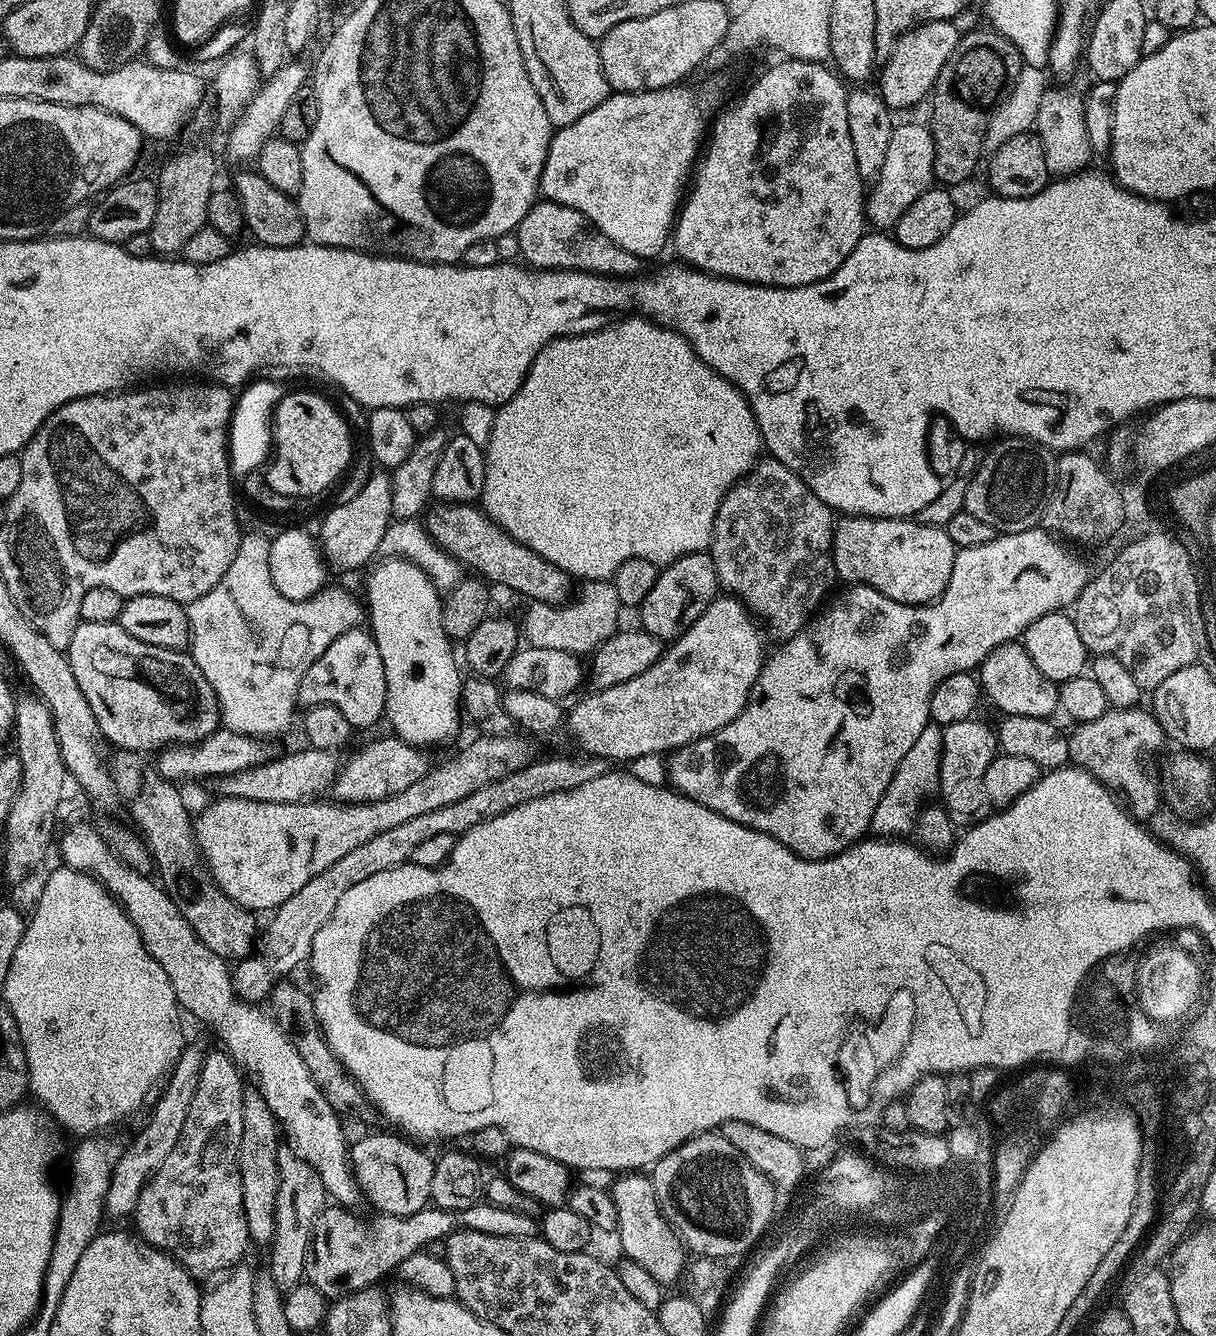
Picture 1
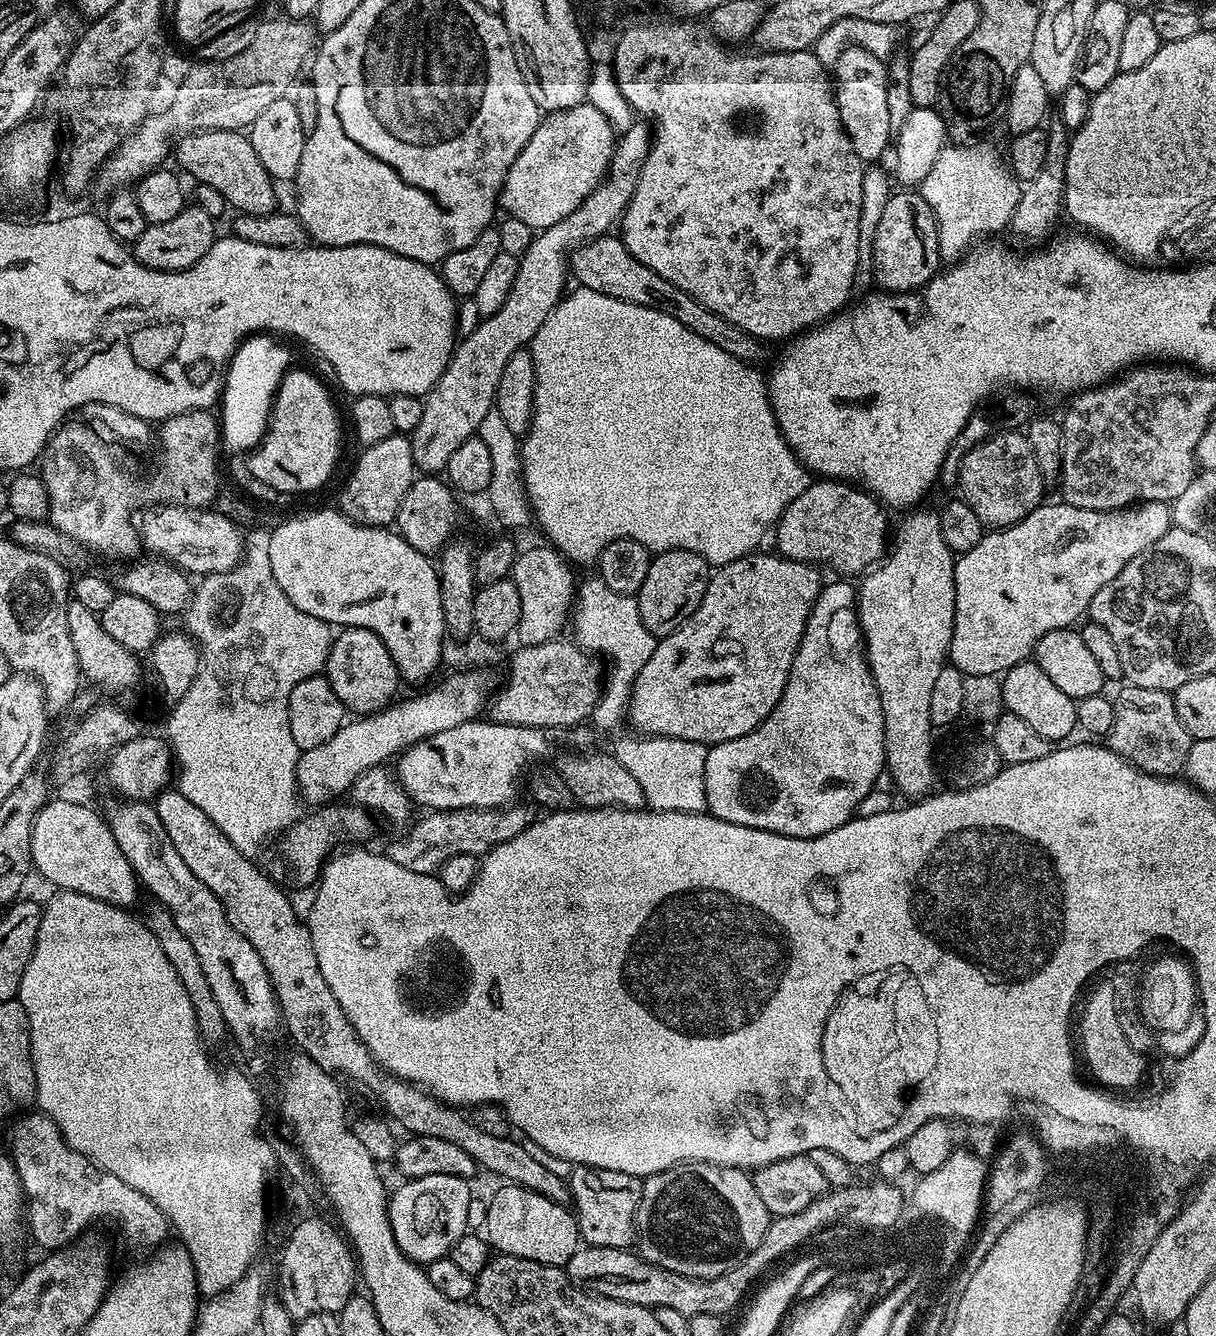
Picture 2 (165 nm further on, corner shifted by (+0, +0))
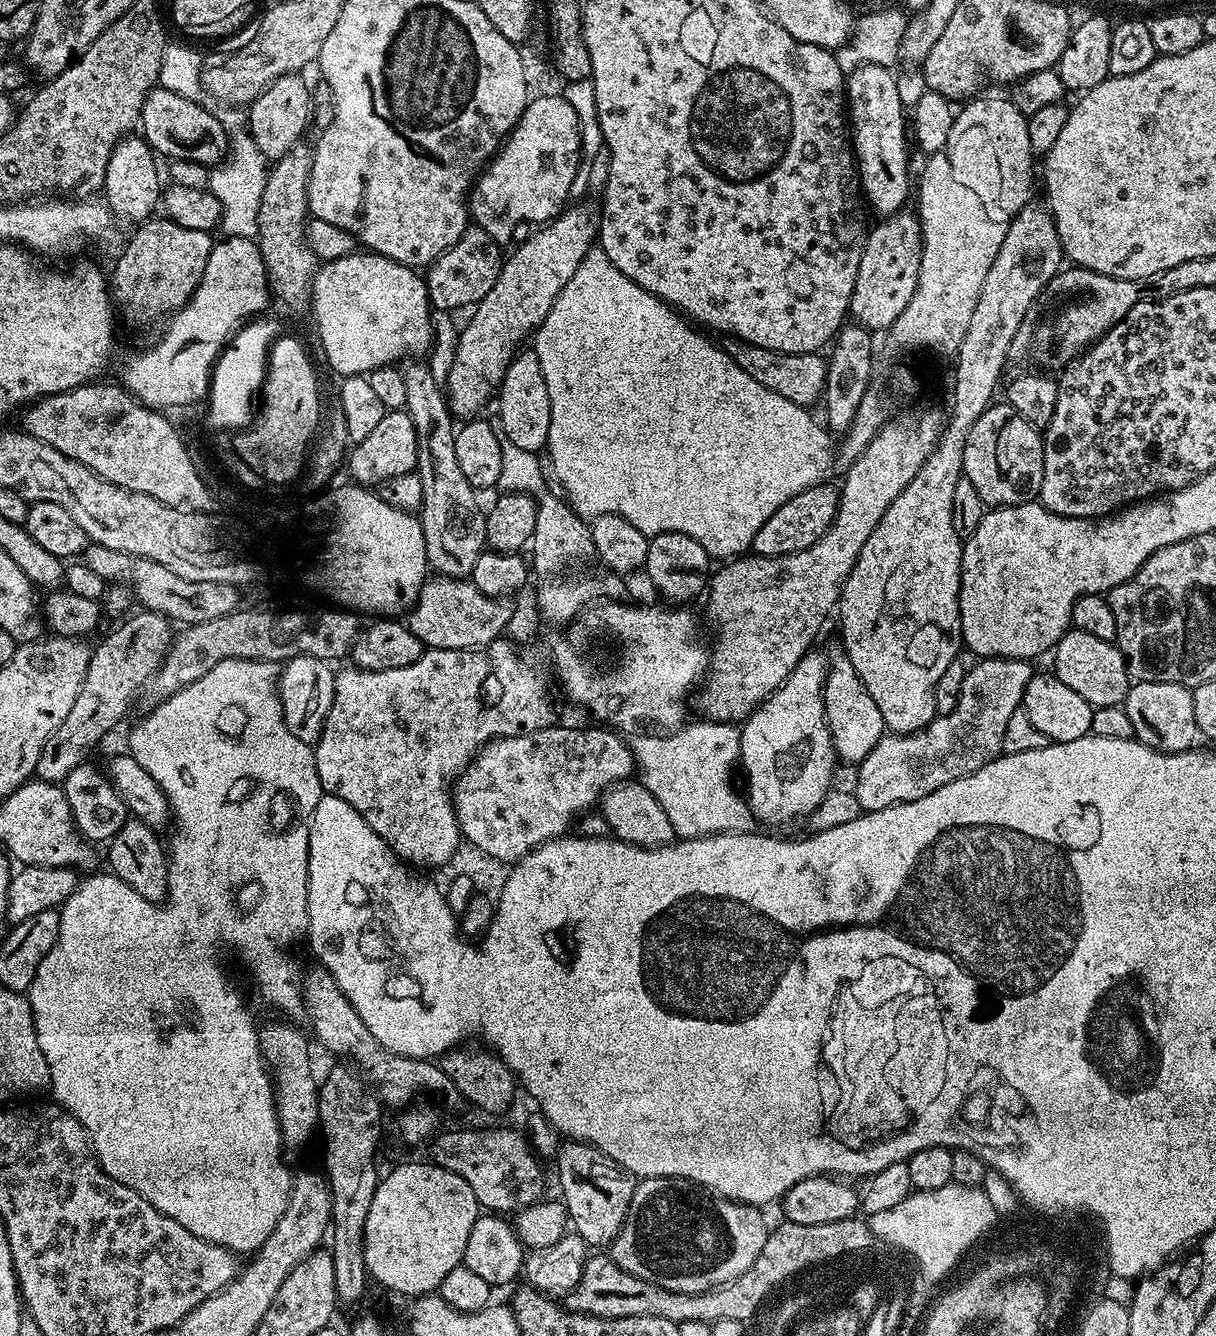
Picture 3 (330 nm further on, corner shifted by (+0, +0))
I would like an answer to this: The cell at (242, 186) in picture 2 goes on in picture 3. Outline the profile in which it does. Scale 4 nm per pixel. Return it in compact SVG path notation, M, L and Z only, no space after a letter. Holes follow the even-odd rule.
M157 86L148 93L142 110L140 111L139 127L142 131L143 139L147 140L152 151L161 157L168 156L169 161L174 160L193 160L202 162L209 166L215 166L225 159L228 152L228 134L219 115L215 116L212 112L207 112L196 100L187 100L182 98L182 94L173 92L170 88Z

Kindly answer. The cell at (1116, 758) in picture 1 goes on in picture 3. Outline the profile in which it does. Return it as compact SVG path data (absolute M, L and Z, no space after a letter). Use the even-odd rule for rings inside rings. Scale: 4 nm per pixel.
M1136 682L1129 687L1123 708L1134 726L1134 737L1160 752L1187 752L1198 740L1192 689L1174 682Z

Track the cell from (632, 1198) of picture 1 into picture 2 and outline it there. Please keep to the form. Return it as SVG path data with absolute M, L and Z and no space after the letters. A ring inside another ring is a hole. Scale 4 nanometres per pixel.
M576 1166L571 1169L572 1180L570 1176L570 1200L574 1207L574 1215L576 1218L577 1226L579 1228L579 1239L583 1241L585 1245L593 1248L628 1248L634 1240L634 1213L638 1202L640 1201L640 1185L642 1183L641 1177L632 1176L627 1170L621 1170L619 1168L590 1168L587 1166Z

